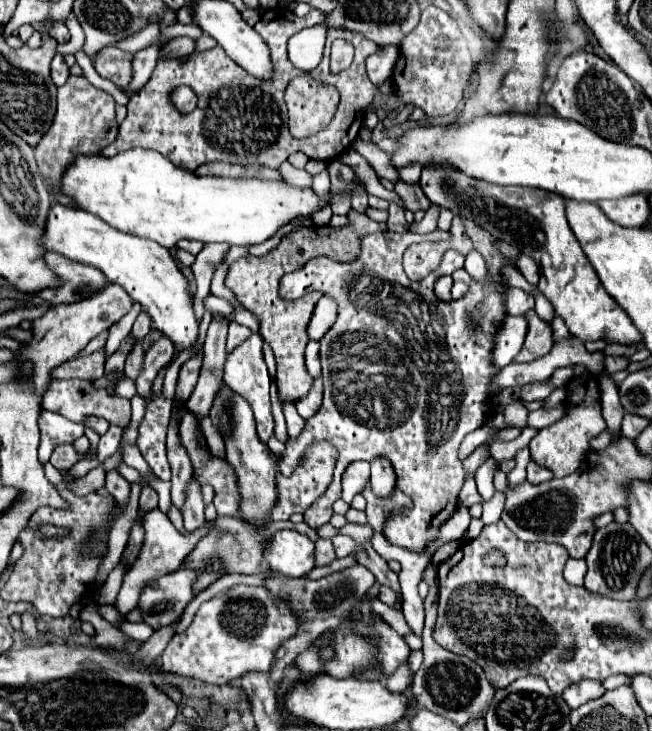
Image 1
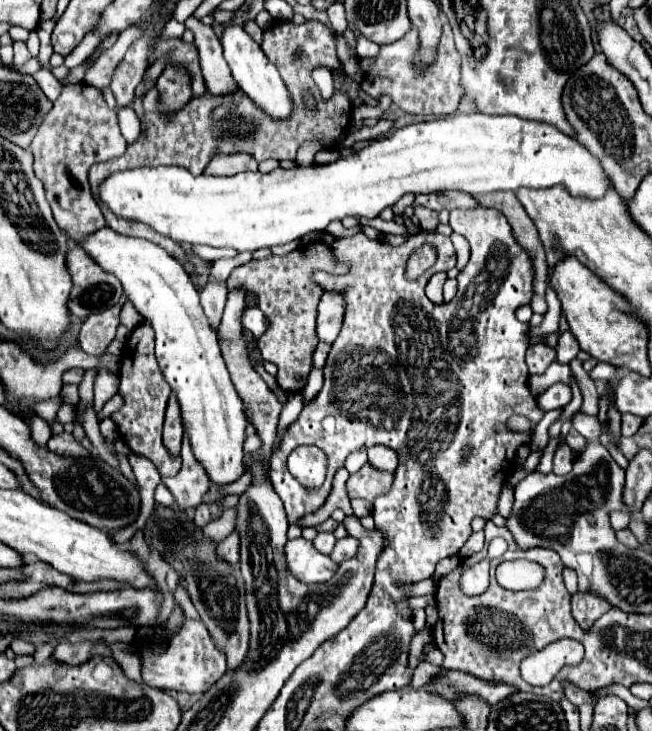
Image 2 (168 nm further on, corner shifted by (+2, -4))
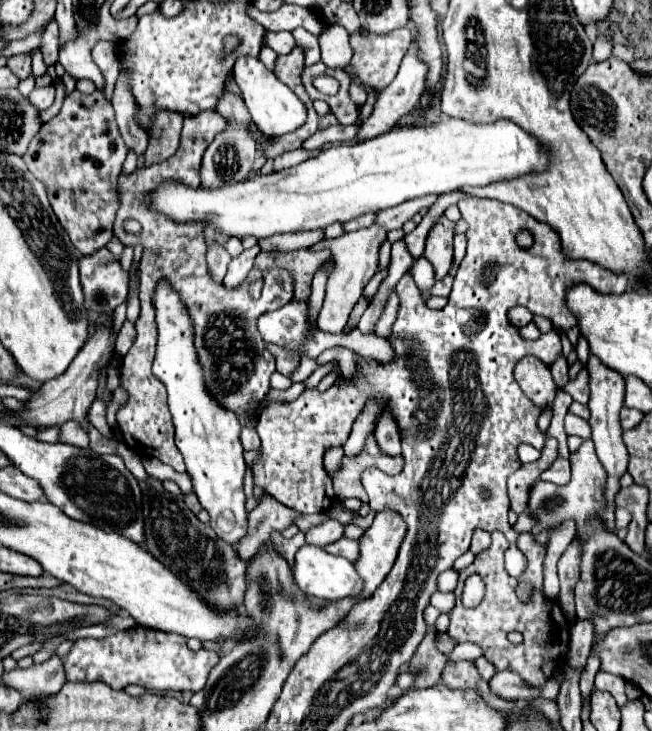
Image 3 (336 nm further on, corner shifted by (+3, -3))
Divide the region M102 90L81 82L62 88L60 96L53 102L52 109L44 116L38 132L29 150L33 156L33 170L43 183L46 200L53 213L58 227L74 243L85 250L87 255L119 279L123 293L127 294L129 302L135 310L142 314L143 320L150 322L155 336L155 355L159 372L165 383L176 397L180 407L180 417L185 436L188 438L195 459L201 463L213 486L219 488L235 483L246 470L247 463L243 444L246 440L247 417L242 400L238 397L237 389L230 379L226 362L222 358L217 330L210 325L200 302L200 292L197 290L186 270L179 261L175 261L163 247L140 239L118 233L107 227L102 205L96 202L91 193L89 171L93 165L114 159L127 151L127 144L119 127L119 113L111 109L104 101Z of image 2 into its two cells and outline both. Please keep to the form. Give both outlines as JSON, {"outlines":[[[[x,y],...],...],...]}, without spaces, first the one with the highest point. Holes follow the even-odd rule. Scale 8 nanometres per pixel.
{"outlines":[[[[81,82],[62,88],[52,109],[44,116],[29,150],[33,156],[33,170],[43,183],[46,200],[58,227],[79,245],[87,236],[107,226],[102,205],[91,193],[89,171],[93,165],[114,159],[127,151],[127,144],[119,127],[119,113],[104,101],[102,90]]],[[[104,226],[101,230],[87,236],[79,244],[87,255],[119,279],[123,293],[127,294],[129,302],[135,310],[142,314],[143,320],[150,322],[155,336],[155,355],[159,365],[159,372],[163,375],[165,383],[176,397],[180,407],[180,417],[185,436],[188,438],[195,459],[201,463],[210,478],[213,486],[219,488],[235,483],[246,470],[247,463],[243,444],[246,440],[247,417],[242,400],[238,397],[237,389],[230,379],[226,362],[222,358],[217,330],[210,325],[204,314],[200,302],[200,292],[197,290],[186,270],[179,261],[175,261],[163,247],[140,239],[118,233],[110,227]]]]}

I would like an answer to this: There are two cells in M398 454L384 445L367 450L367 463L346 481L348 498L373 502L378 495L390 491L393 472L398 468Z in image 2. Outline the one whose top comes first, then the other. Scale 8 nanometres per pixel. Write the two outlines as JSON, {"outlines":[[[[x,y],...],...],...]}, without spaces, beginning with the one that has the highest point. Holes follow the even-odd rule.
{"outlines":[[[[374,445],[367,450],[367,463],[375,470],[396,472],[398,468],[398,454],[384,445]]],[[[365,463],[356,473],[350,474],[346,481],[348,498],[373,502],[378,495],[390,491],[392,480],[393,473],[375,470],[374,466]]]]}

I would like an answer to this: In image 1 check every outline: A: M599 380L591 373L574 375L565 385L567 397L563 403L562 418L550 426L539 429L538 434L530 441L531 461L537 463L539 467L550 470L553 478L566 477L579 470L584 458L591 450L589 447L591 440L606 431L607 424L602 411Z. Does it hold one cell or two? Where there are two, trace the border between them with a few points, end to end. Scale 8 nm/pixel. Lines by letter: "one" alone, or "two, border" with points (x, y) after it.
A: one

